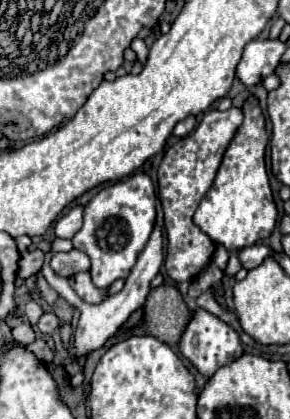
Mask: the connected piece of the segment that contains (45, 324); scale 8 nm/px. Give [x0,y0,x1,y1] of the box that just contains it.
[37,313,61,333]

